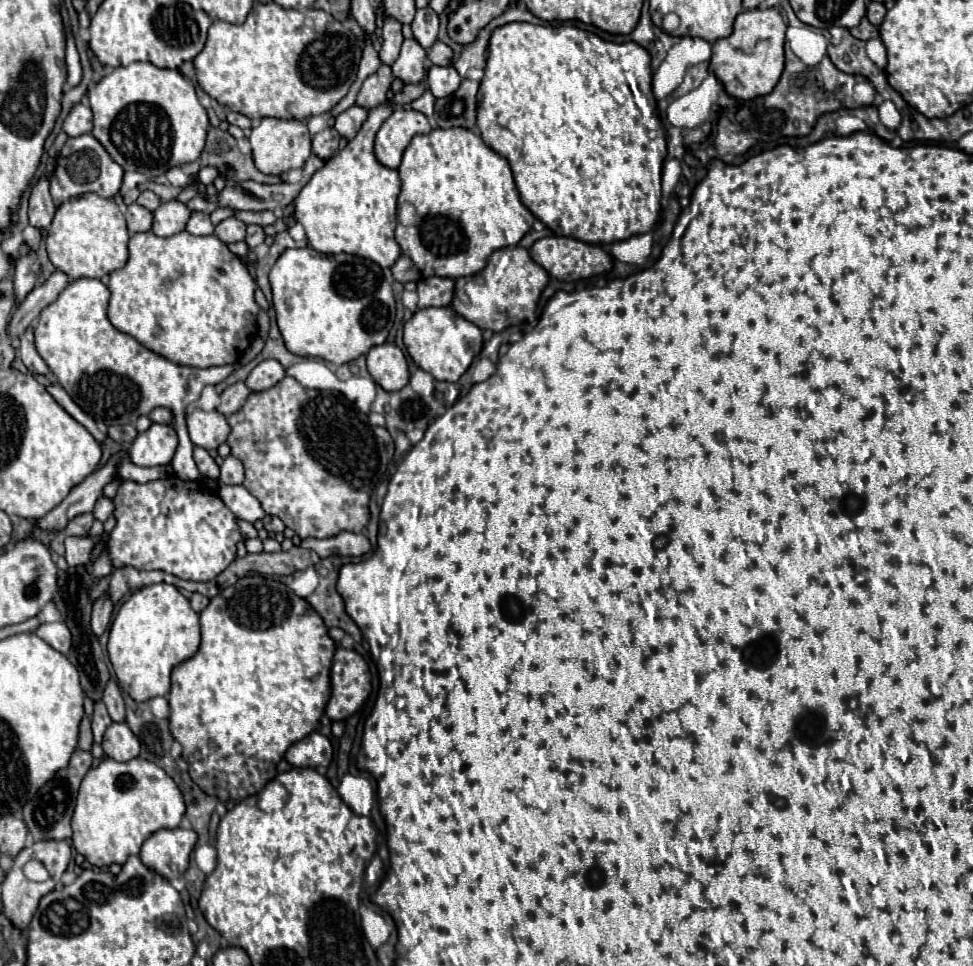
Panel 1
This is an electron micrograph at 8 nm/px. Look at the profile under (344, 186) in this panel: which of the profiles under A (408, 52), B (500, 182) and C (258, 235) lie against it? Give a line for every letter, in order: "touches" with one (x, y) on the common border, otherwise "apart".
A: touches (415, 82)
B: touches (400, 186)
C: apart

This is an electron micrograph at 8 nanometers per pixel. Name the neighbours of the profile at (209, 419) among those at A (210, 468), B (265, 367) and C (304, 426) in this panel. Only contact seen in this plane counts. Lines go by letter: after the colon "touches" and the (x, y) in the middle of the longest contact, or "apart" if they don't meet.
A: touches (204, 448)
B: apart
C: touches (230, 428)

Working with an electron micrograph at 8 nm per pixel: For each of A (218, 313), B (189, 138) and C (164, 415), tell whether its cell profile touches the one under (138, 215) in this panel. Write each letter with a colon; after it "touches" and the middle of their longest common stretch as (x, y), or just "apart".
A: touches (140, 232)
B: apart
C: apart

